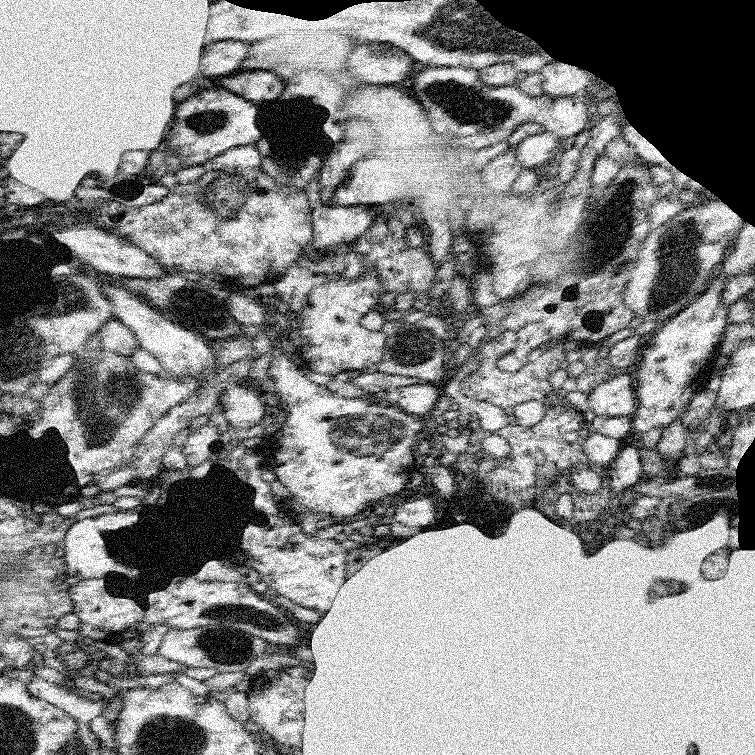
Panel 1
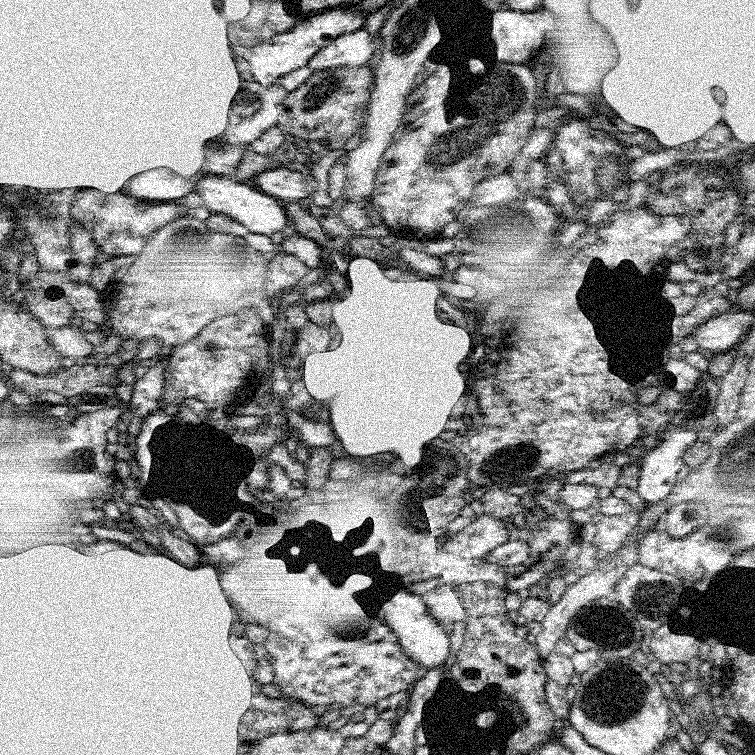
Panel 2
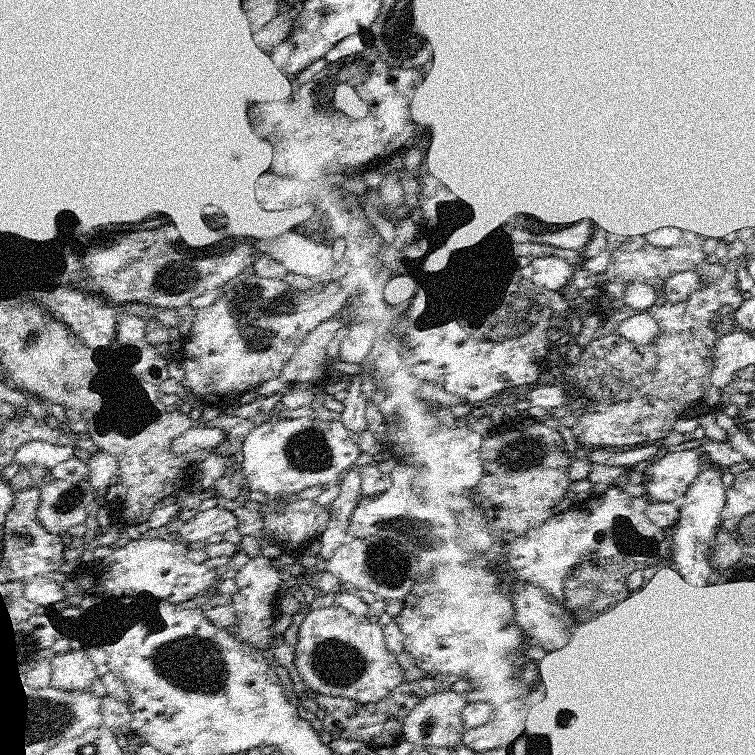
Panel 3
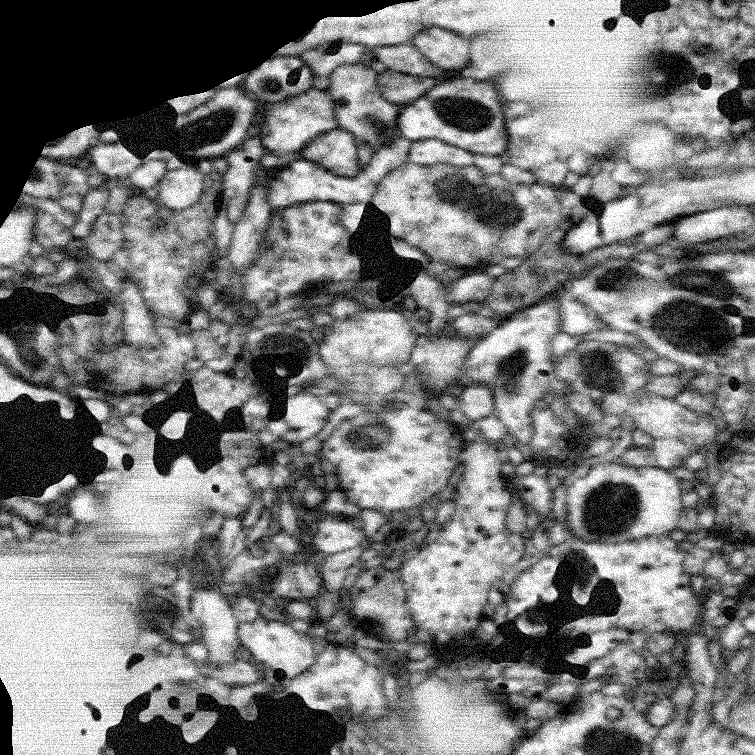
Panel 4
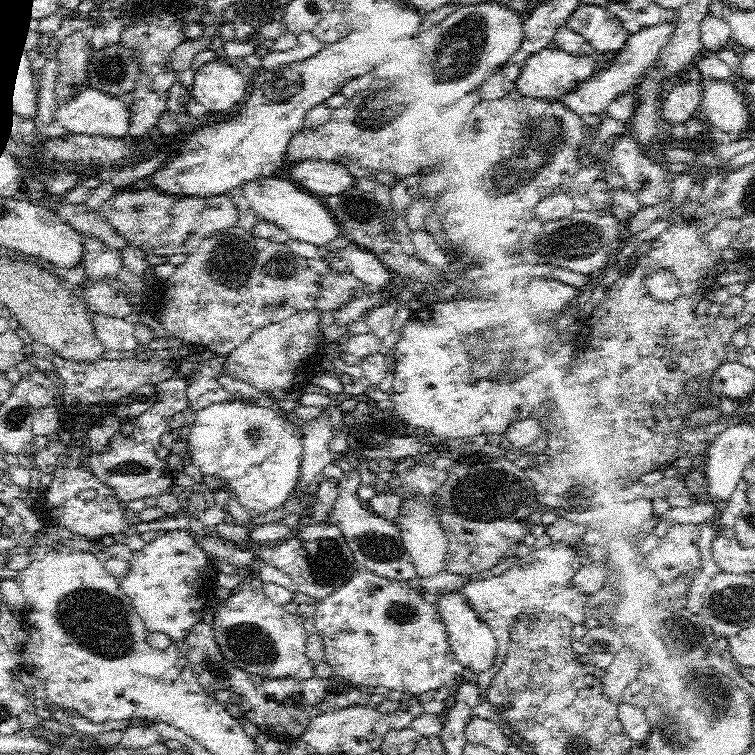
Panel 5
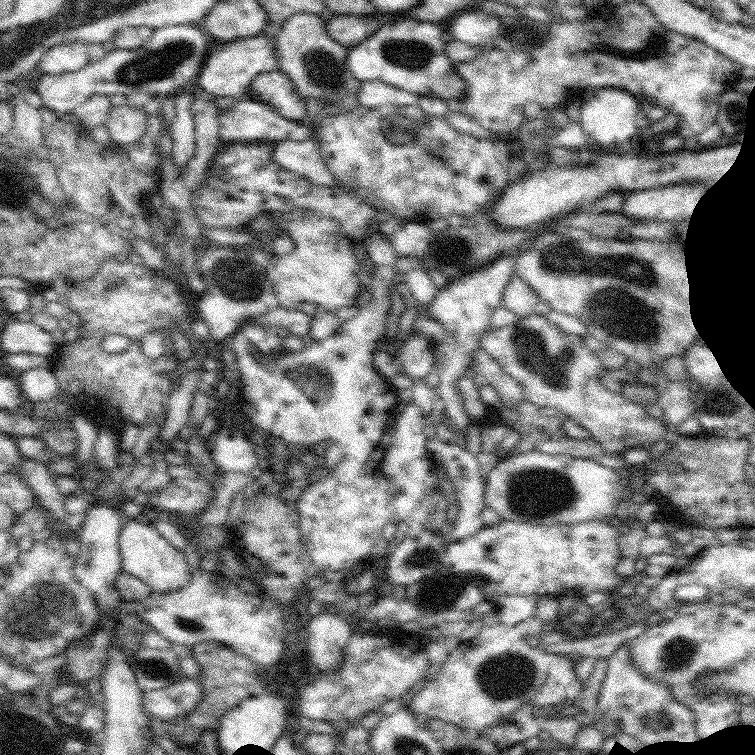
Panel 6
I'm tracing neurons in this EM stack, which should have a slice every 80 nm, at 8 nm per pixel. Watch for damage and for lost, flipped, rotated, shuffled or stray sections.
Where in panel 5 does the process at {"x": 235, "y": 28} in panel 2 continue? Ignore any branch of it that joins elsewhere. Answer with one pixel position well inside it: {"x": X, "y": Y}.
{"x": 301, "y": 17}

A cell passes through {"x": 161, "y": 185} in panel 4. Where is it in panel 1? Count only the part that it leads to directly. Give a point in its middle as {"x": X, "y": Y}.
{"x": 502, "y": 170}

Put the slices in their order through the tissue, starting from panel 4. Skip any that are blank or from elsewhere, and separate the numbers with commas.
4, 6, 1, 3, 5, 2

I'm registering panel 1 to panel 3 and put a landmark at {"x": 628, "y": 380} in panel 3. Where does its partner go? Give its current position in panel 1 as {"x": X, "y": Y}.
{"x": 486, "y": 498}

